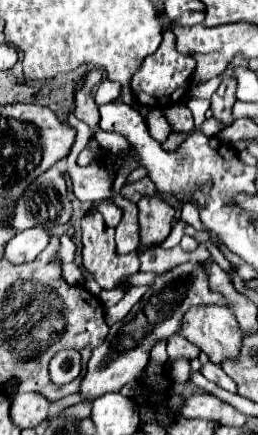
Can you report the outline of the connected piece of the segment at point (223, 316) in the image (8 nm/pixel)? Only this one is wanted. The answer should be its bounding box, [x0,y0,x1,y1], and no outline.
[180,306,242,364]

